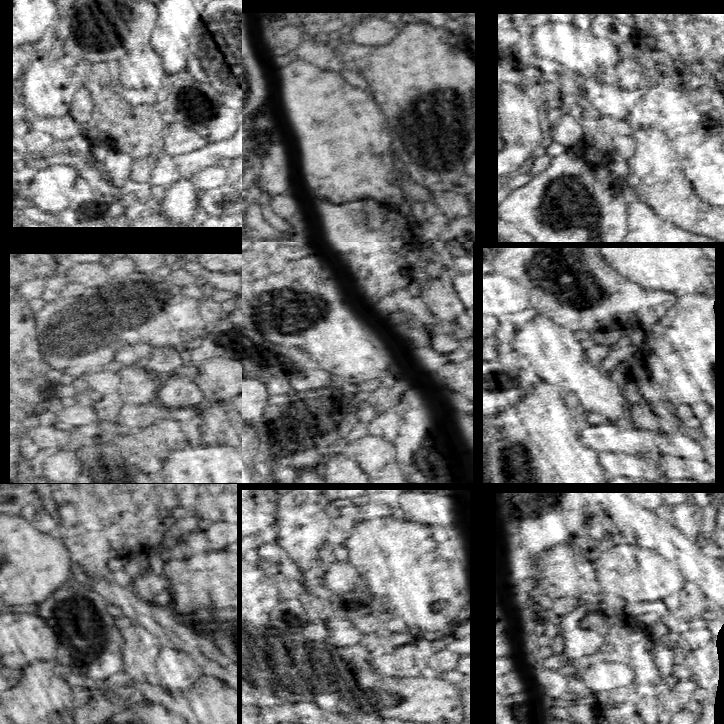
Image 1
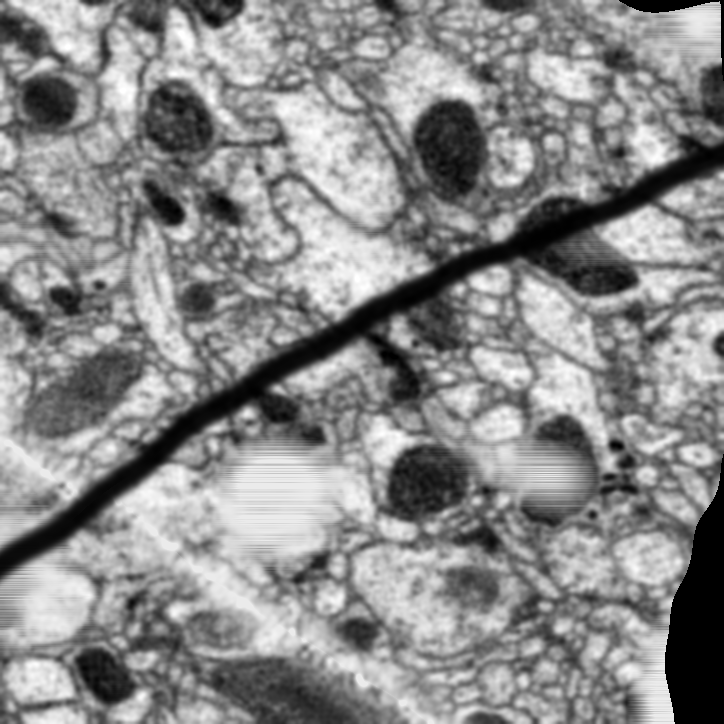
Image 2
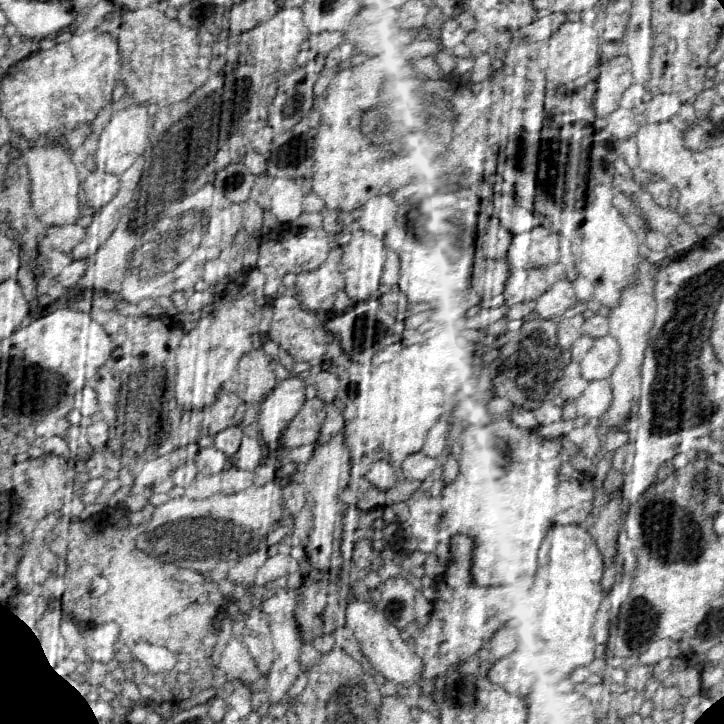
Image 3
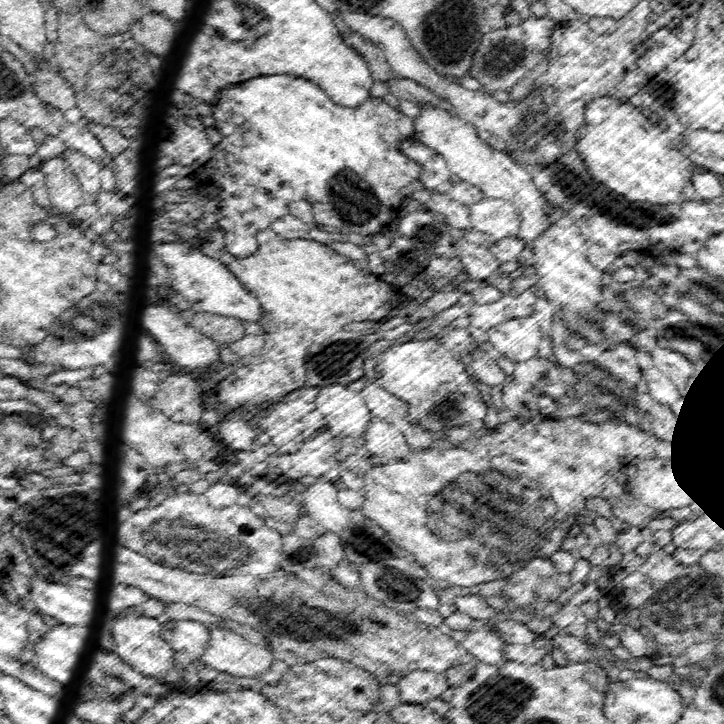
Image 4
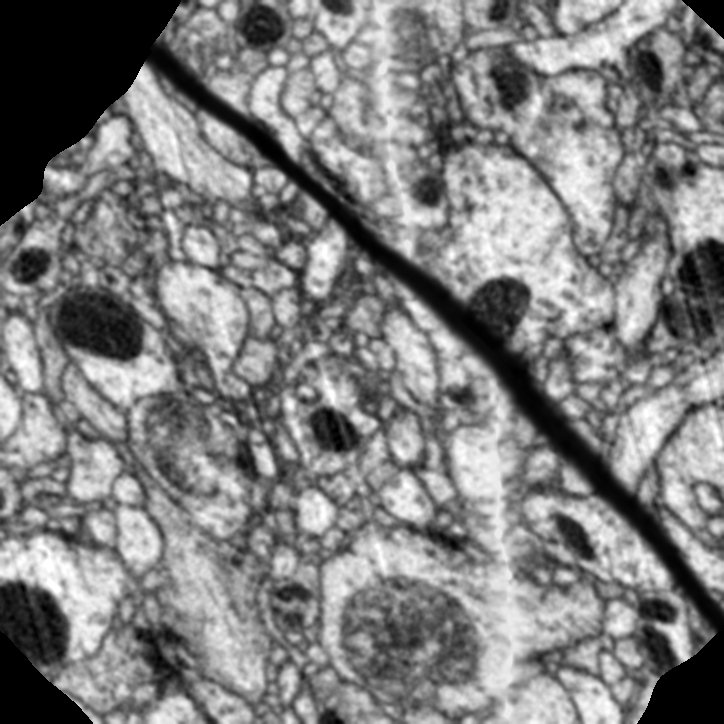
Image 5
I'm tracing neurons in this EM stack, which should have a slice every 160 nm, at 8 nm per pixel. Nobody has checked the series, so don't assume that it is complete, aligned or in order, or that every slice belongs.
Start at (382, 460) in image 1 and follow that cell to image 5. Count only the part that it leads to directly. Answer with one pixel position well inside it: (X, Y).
(403, 434)

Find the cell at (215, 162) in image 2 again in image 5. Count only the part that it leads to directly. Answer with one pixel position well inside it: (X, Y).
(579, 165)

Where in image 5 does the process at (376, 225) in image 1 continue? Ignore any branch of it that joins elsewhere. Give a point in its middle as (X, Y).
(512, 287)

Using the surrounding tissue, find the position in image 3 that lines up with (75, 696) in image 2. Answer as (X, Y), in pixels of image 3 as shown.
(14, 272)

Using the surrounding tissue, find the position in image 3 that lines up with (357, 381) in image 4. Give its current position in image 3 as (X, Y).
(387, 293)

